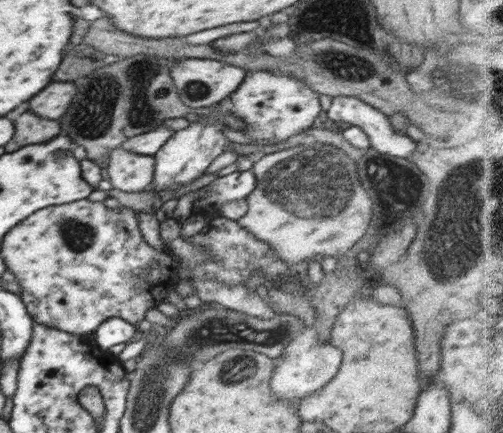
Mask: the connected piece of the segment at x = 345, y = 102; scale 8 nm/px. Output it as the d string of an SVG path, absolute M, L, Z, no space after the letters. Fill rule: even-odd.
M350 96L333 97L330 108L326 111L329 120L348 122L362 128L370 138L370 146L381 154L389 154L406 159L413 154L417 143L405 133L393 130L389 117L379 109Z

